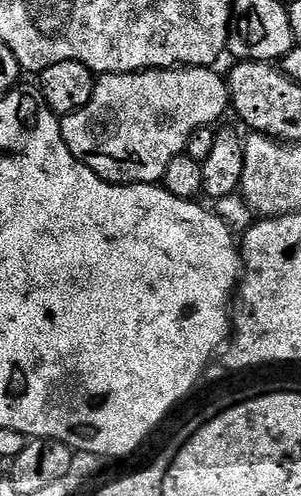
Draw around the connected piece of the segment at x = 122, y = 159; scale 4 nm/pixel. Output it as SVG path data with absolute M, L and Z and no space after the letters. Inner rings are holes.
M180 66L173 70L140 70L138 74L102 75L95 83L93 96L89 100L89 104L85 104L85 108L81 108L75 114L62 115L63 139L69 148L69 152L73 152L73 156L77 160L81 160L81 164L85 164L90 168L98 178L106 182L112 182L114 186L150 186L162 183L165 168L169 168L169 160L173 160L173 156L186 151L187 141L193 135L193 132L203 127L214 127L216 125L215 121L223 113L228 113L231 105L231 91L227 88L227 78L224 75L219 75L217 71L218 69L209 66Z

